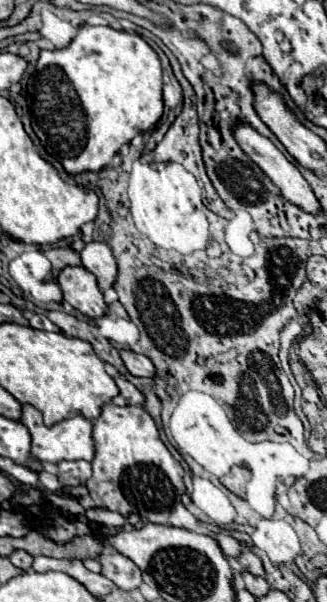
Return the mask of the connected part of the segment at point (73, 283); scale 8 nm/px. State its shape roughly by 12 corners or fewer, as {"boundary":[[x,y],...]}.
{"boundary":[[65,266],[57,278],[63,300],[97,320],[107,304],[85,266]]}

